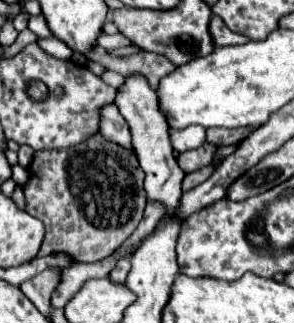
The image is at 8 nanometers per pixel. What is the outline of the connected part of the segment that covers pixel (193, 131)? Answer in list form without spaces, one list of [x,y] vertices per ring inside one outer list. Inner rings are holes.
[[[190,126],[190,128],[184,128],[182,132],[170,132],[170,140],[176,152],[186,152],[202,146],[202,142],[206,140],[206,130],[198,126]]]

